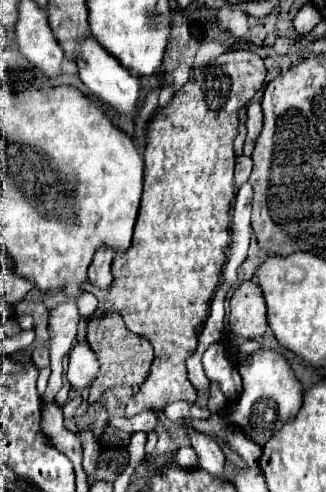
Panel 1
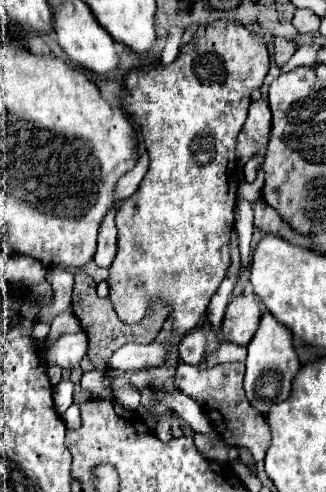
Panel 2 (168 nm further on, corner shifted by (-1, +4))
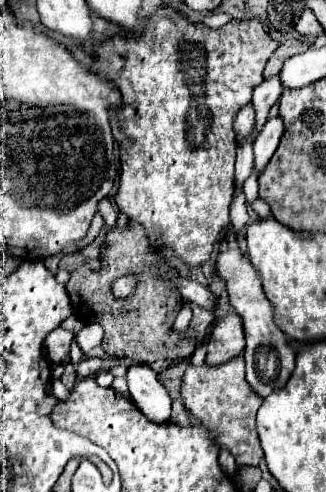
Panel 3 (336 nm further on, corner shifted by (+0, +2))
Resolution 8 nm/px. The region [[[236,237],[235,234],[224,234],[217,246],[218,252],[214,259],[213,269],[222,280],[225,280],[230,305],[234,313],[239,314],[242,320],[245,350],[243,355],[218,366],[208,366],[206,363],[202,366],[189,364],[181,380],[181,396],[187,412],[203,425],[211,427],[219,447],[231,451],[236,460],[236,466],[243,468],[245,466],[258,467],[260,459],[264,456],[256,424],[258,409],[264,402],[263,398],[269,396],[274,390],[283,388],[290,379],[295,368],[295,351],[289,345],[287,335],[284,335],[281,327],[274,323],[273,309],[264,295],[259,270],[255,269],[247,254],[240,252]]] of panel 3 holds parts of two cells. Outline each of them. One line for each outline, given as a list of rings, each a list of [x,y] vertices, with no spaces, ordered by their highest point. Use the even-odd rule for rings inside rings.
[[[224,234],[217,246],[217,257],[214,259],[214,272],[225,280],[226,291],[230,298],[235,314],[239,314],[245,334],[245,375],[247,384],[259,394],[266,398],[274,390],[286,385],[295,368],[295,351],[289,345],[289,338],[284,335],[281,327],[274,323],[273,309],[266,299],[262,289],[259,270],[255,269],[247,254],[242,254],[236,242],[237,235]]]
[[[243,355],[218,366],[189,364],[181,381],[181,396],[187,412],[203,425],[211,427],[219,447],[233,453],[238,468],[258,467],[264,452],[256,418],[264,399],[247,384]]]

